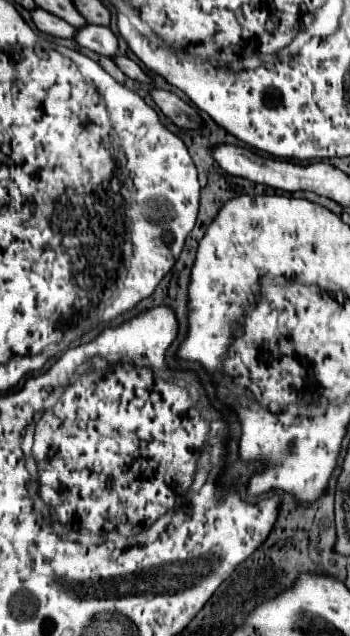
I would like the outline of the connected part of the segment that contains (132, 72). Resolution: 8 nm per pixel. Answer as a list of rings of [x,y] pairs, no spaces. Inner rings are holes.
[[[113,56],[113,62],[117,64],[117,68],[127,76],[127,78],[133,78],[133,80],[139,80],[139,82],[149,82],[149,78],[145,76],[145,72],[139,68],[139,64],[135,64],[133,60],[125,58],[125,56]]]

